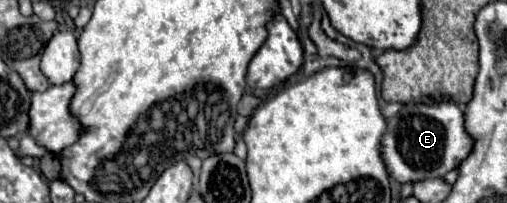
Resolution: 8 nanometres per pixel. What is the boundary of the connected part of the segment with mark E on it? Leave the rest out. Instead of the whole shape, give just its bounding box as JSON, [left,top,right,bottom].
[381,101,471,185]

